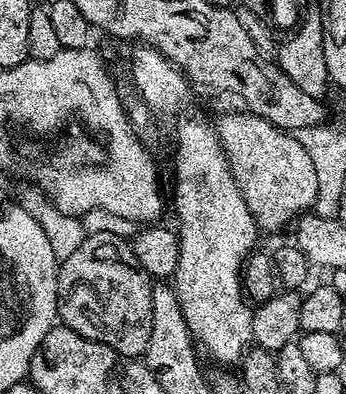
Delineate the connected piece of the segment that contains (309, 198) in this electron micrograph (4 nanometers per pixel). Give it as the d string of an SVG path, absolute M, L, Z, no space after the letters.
M241 112L226 114L220 122L215 122L214 128L220 137L224 156L228 158L232 178L240 189L250 215L256 220L257 230L276 233L288 224L291 226L315 206L317 172L309 152L291 132L279 129L258 114Z

